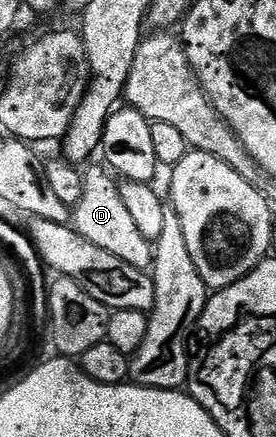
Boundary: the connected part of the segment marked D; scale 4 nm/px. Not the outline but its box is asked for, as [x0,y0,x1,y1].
[71,166,154,271]

